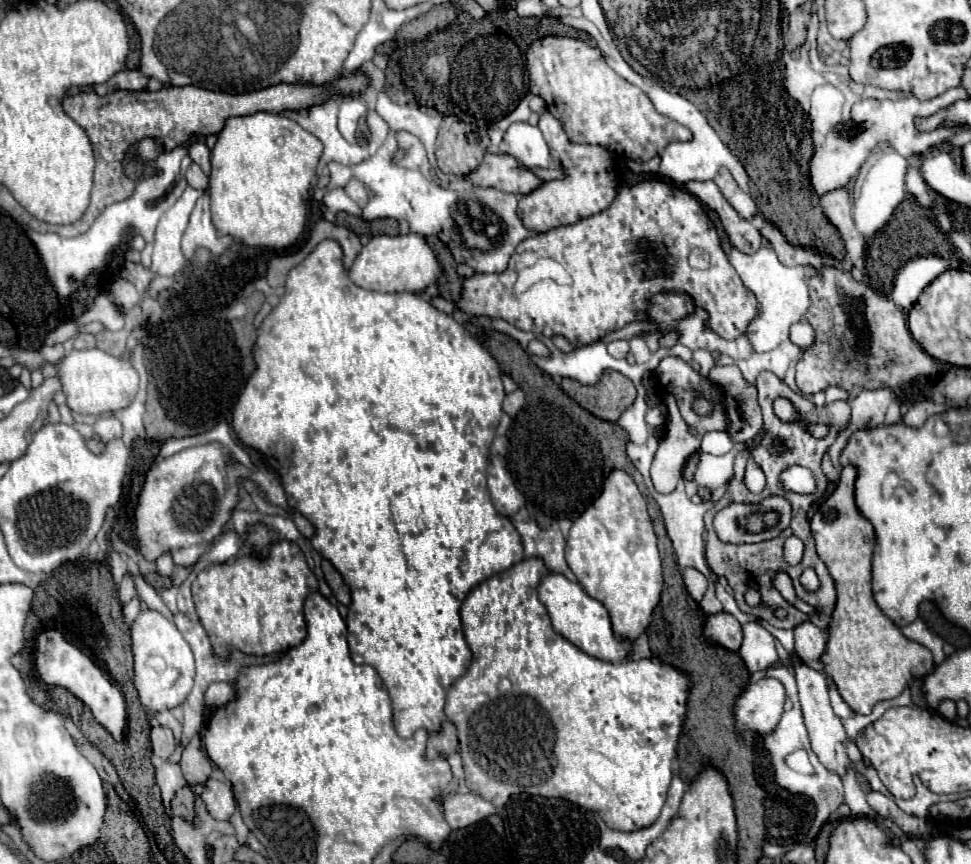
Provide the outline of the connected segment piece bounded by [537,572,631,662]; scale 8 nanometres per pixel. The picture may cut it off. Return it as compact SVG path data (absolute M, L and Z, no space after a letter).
M549 572L537 586L537 594L539 600L545 604L545 608L549 610L553 628L567 638L571 644L575 644L579 650L583 650L585 654L605 660L605 662L619 662L625 660L627 652L629 652L629 642L615 638L613 630L611 630L611 620L609 614L605 610L605 606L591 598L577 582L567 580L563 574L557 572Z

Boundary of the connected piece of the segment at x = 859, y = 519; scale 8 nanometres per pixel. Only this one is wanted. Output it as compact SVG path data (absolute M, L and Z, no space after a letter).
M853 466L841 470L835 492L811 518L811 532L817 554L825 562L837 588L837 604L831 614L829 638L821 656L825 666L823 672L835 682L841 698L853 712L867 714L879 700L899 696L911 676L927 676L933 670L933 656L923 644L907 640L871 596L871 552L875 546L875 532L855 506L855 476L857 470Z

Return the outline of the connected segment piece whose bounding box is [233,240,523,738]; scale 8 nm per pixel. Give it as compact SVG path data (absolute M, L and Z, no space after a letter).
M323 240L323 244L319 244L319 248L315 248L315 252L307 256L307 260L303 260L303 264L295 266L289 272L285 296L257 330L257 370L249 378L245 390L235 404L233 430L243 444L257 448L265 456L273 456L273 468L281 476L285 494L289 496L289 506L315 524L317 534L311 540L313 548L341 572L347 586L351 588L353 602L349 606L347 616L347 640L351 658L355 664L369 664L377 670L393 702L395 730L397 734L403 734L403 738L409 738L419 728L425 728L429 734L441 728L441 722L445 720L443 706L447 690L457 678L467 672L471 664L471 650L465 642L459 616L459 608L465 596L483 580L523 560L523 544L519 532L509 518L499 516L499 512L495 510L485 480L485 470L489 464L489 446L495 438L495 430L503 414L501 404L505 392L499 364L491 358L483 344L475 336L465 334L463 326L457 324L449 314L439 312L427 300L411 292L381 294L355 286L343 270L341 256L343 252L339 244L335 244L333 240Z

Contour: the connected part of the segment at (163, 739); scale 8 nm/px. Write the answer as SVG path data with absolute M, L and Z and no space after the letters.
M153 726L151 728L151 746L153 746L155 756L159 756L161 760L167 760L175 750L173 732L165 726Z

